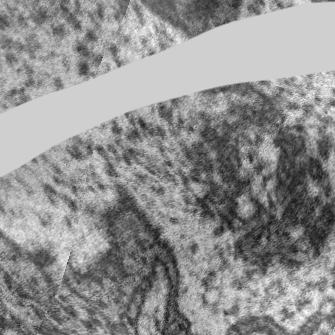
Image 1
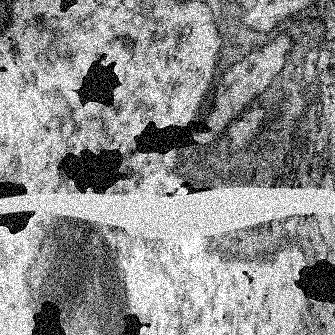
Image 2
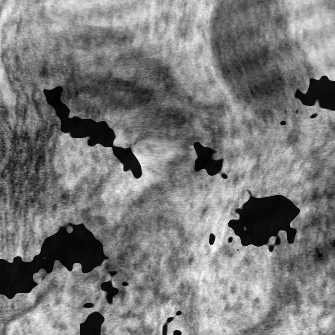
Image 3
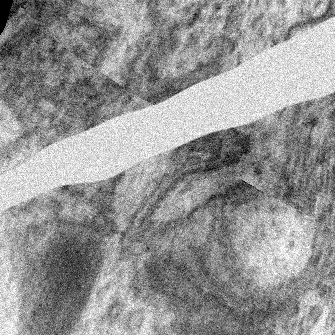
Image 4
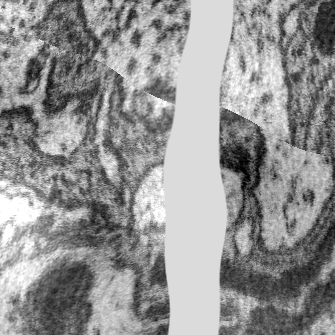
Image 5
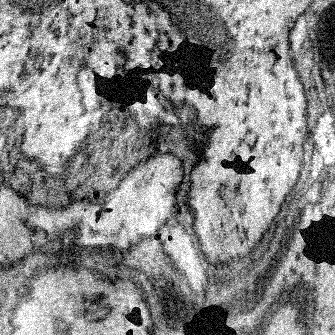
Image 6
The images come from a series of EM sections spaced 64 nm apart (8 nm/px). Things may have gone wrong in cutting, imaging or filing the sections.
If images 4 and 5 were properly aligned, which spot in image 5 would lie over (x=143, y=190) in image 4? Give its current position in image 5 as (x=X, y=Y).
(x=123, y=183)

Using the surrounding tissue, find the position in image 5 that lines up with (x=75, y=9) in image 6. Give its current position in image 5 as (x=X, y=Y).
(x=39, y=9)

